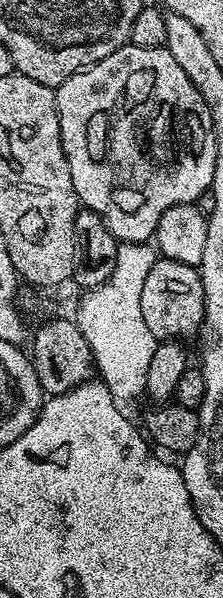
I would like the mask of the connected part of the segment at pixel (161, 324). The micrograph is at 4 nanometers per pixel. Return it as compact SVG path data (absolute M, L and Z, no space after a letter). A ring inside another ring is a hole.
M156 259L141 291L141 313L157 341L179 340L200 331L205 321L205 290L198 267Z

